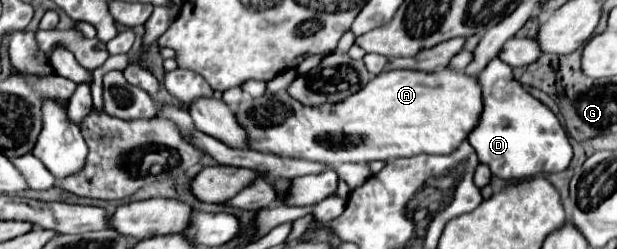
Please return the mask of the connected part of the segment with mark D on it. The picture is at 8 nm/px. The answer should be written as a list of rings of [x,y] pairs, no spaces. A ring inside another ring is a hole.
[[[497,56],[481,70],[479,80],[485,108],[477,128],[469,134],[469,144],[475,148],[479,162],[487,164],[491,174],[503,180],[523,180],[541,172],[563,172],[573,158],[573,150],[557,116],[527,94],[523,86],[515,82],[511,66],[503,64]]]

